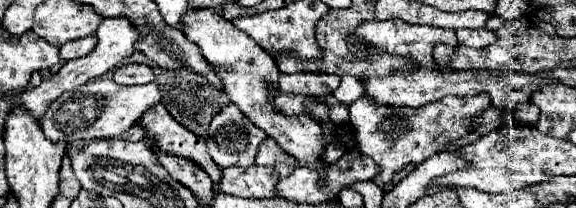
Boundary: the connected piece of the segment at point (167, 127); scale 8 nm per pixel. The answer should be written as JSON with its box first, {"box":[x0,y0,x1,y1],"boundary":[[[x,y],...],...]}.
{"box":[139,104,221,184],"boundary":[[[157,104],[149,112],[145,112],[145,116],[139,120],[139,124],[147,126],[147,136],[153,138],[161,150],[191,158],[201,168],[205,168],[205,172],[211,176],[213,184],[217,184],[217,180],[221,178],[221,168],[217,164],[213,164],[211,156],[207,154],[205,138],[193,136],[193,132],[189,132],[187,128],[181,128],[181,124],[177,124],[177,120],[173,120],[173,116],[169,116],[169,112],[163,104]]]}

